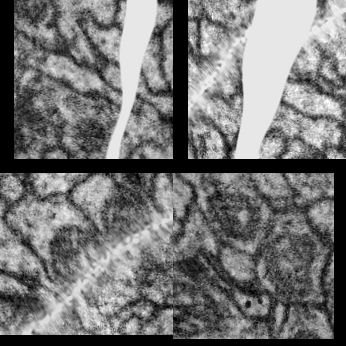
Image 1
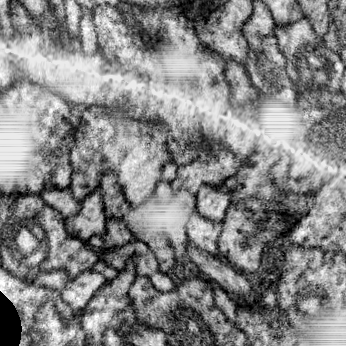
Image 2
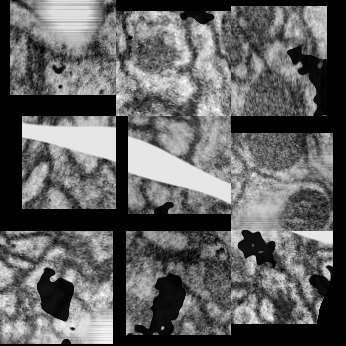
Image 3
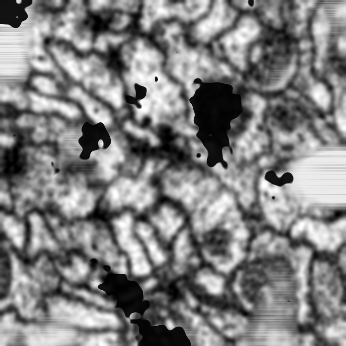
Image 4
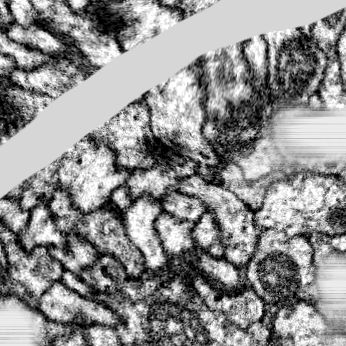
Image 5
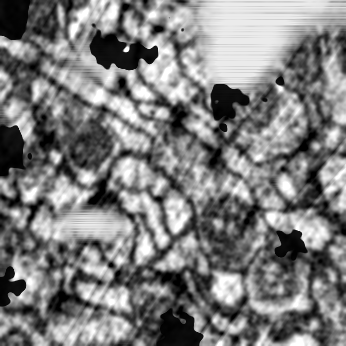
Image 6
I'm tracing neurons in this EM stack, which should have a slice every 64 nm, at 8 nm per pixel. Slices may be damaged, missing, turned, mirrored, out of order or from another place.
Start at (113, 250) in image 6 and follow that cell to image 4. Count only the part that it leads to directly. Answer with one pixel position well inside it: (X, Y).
(94, 239)

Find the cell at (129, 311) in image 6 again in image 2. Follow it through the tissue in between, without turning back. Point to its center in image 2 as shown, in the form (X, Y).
(79, 291)

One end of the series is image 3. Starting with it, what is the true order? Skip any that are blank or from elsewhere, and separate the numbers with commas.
3, 2, 5, 4, 1, 6

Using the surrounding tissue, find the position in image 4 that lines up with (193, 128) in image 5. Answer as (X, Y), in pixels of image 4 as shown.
(179, 106)

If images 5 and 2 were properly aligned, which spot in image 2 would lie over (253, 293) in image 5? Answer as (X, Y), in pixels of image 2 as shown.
(280, 323)

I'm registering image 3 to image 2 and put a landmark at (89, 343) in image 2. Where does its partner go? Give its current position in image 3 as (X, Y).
(21, 324)

